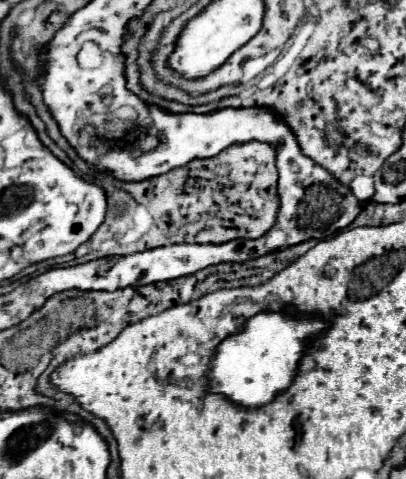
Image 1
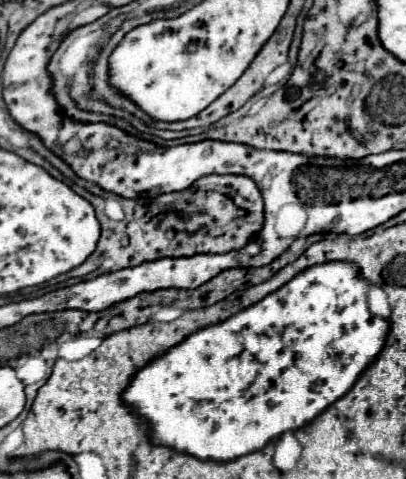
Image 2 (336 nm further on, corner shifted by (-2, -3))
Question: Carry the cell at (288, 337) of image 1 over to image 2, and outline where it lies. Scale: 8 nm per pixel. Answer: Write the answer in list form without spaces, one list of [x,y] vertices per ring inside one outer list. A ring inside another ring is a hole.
[[[356,263],[314,265],[238,315],[192,333],[168,353],[152,359],[134,375],[122,399],[150,423],[154,443],[214,461],[232,461],[258,451],[270,439],[304,427],[340,399],[384,347],[390,325],[370,315],[366,287],[368,281],[358,277]]]

